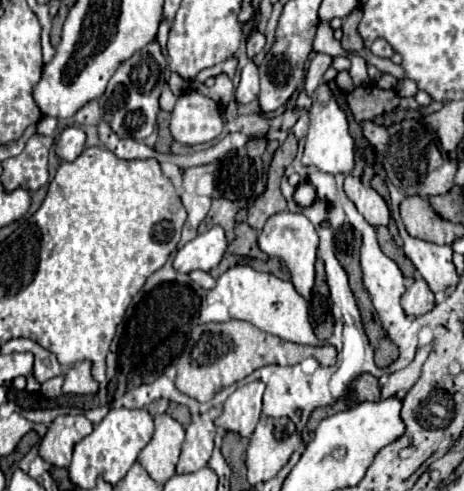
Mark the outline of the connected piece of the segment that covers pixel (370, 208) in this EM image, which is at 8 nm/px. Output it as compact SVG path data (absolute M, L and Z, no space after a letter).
M349 174L345 176L345 194L371 226L389 224L389 208L385 200L371 186L365 186L359 178L353 178Z

